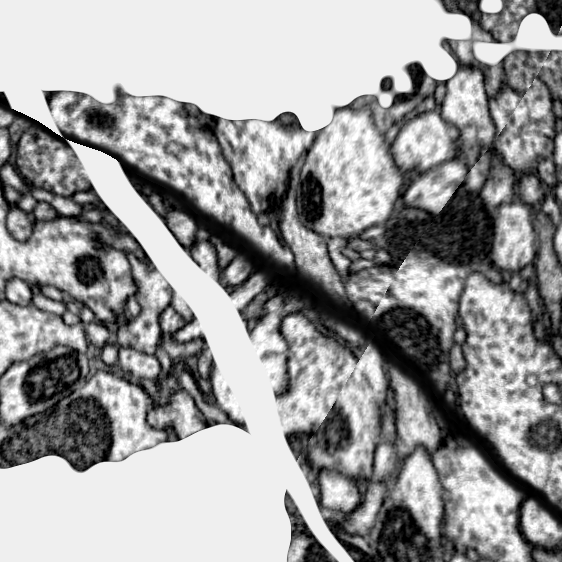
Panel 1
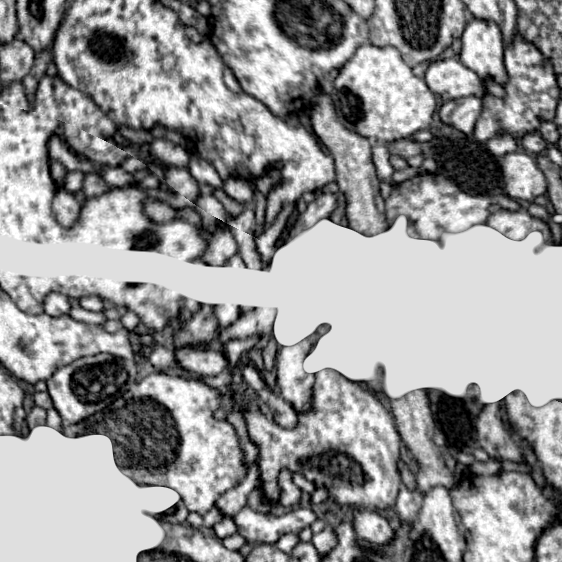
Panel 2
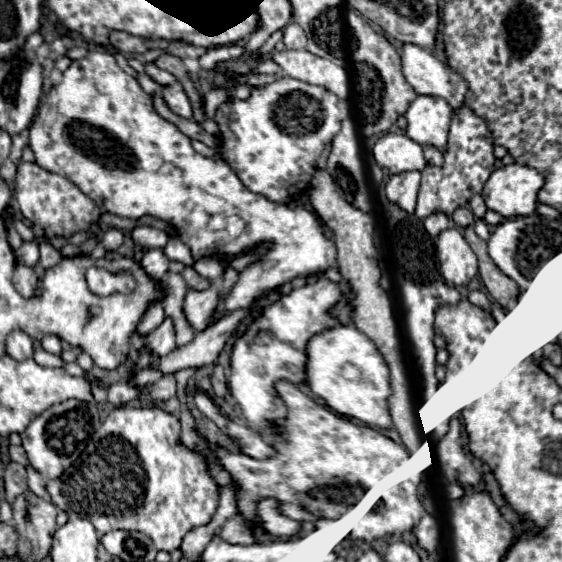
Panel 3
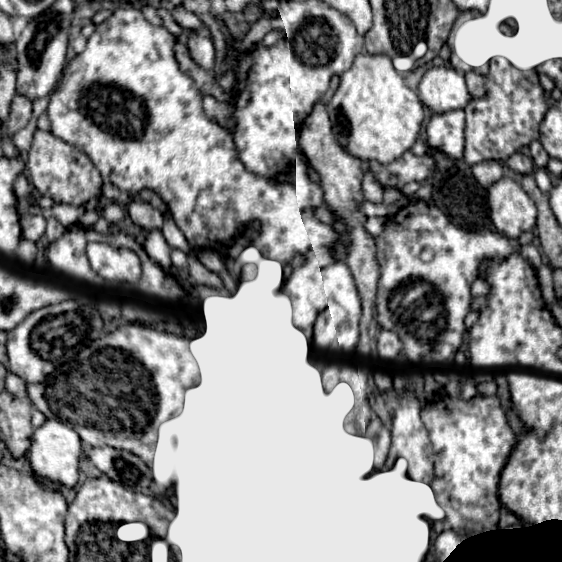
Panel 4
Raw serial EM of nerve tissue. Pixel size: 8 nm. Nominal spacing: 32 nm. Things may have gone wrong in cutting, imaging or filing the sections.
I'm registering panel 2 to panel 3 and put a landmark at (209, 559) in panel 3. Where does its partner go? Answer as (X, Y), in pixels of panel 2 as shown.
(239, 525)

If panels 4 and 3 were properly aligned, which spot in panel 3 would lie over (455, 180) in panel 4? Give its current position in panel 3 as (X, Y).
(408, 236)

